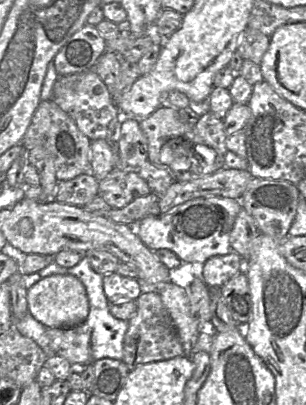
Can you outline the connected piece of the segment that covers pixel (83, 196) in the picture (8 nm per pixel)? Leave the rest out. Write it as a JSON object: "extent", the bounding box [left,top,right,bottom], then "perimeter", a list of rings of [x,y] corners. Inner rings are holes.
{"extent":[55,172,99,207],"perimeter":[[[86,172],[71,180],[58,182],[55,201],[83,207],[99,195],[99,181]]]}

